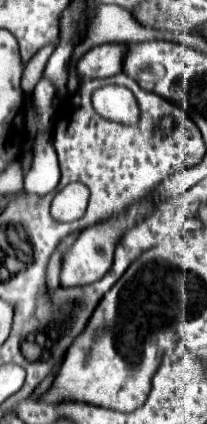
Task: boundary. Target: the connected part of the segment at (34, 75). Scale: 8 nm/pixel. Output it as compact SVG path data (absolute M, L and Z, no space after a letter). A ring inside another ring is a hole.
M54 42L54 44L48 44L48 46L44 46L44 48L40 48L40 50L26 62L24 76L22 76L22 90L24 90L26 94L32 94L36 82L42 78L44 66L46 66L50 54L54 52L54 48L56 48L56 42Z

